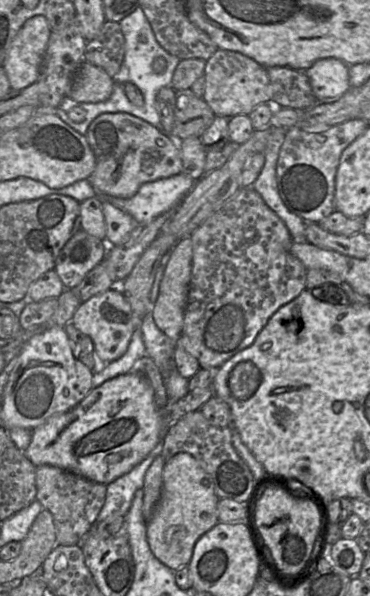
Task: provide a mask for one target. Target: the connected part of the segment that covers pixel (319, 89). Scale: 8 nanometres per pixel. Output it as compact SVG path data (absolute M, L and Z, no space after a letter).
M325 58L305 70L318 103L333 102L351 88L349 66L341 60Z

